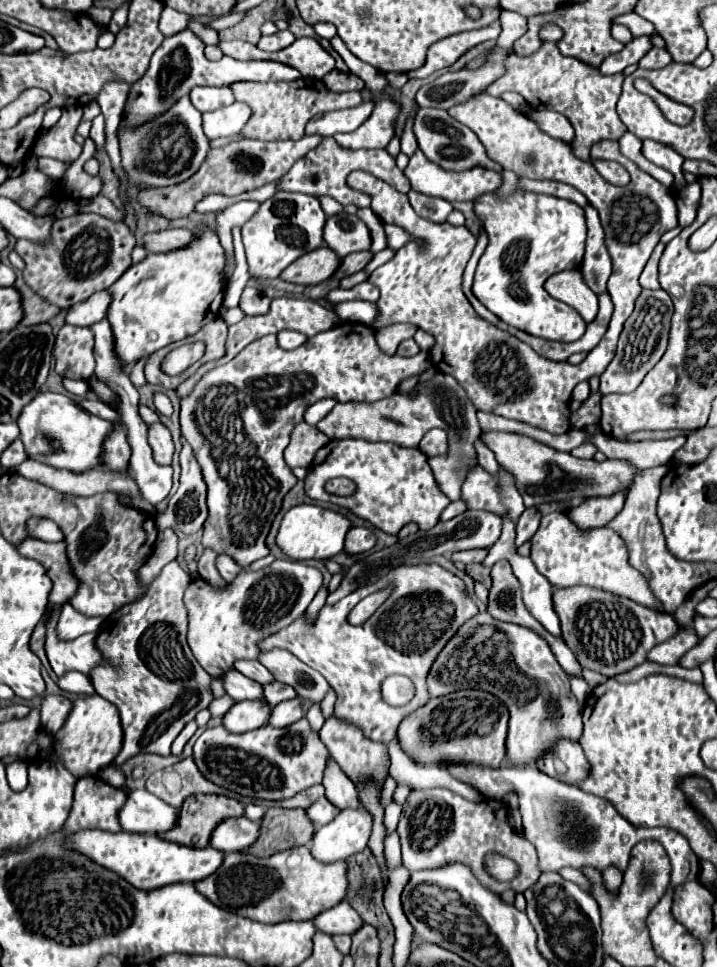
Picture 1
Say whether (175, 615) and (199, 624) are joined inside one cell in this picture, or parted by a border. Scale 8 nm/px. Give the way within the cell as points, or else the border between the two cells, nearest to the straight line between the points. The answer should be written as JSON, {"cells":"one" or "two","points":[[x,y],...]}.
{"cells":"two","points":[[191,579],[183,597],[186,610],[188,611],[189,622],[187,643],[198,664],[210,676],[213,676],[213,679]]}

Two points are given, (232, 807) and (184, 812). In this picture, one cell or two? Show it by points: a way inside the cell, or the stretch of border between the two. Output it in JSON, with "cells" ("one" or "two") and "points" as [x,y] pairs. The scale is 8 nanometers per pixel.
{"cells":"one","points":[[197,820]]}

